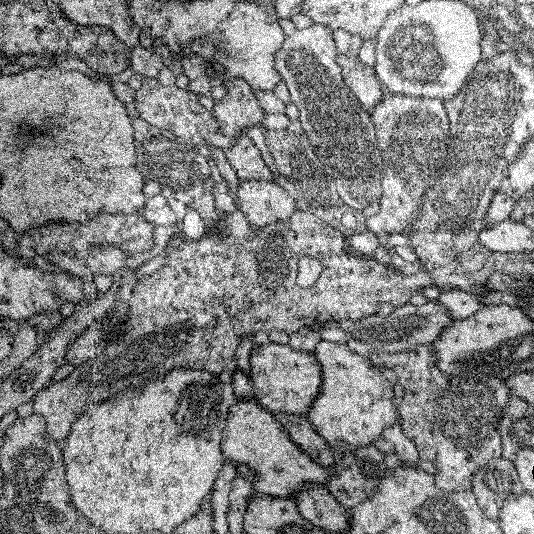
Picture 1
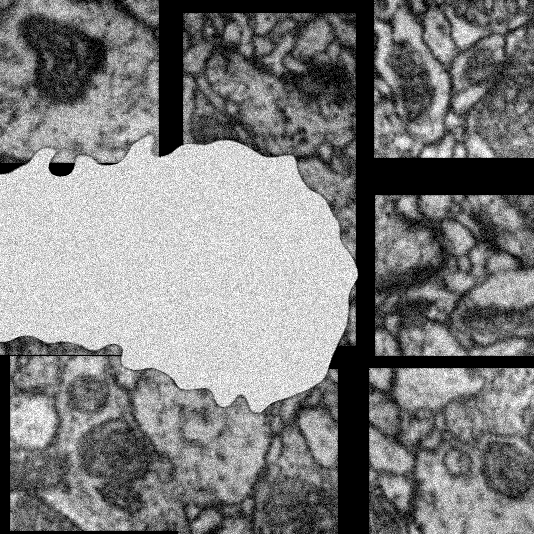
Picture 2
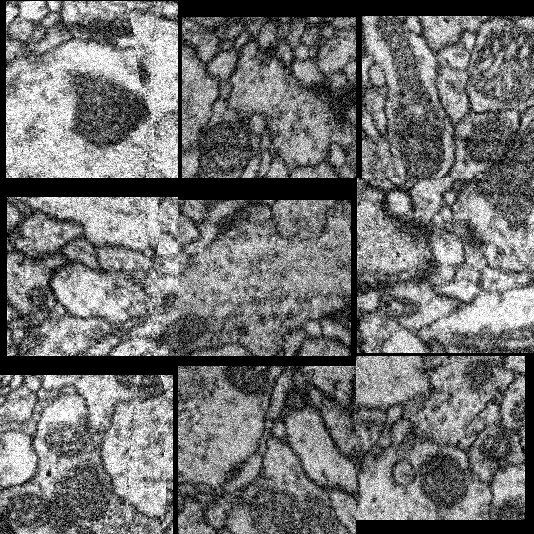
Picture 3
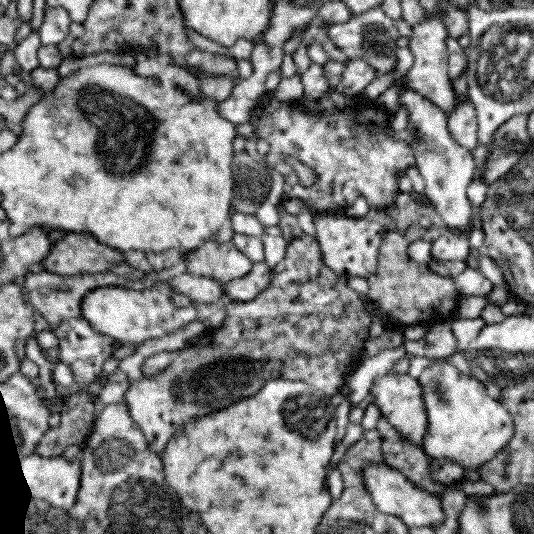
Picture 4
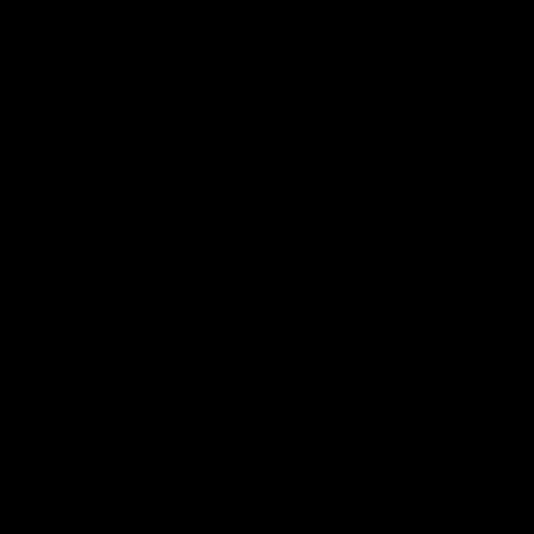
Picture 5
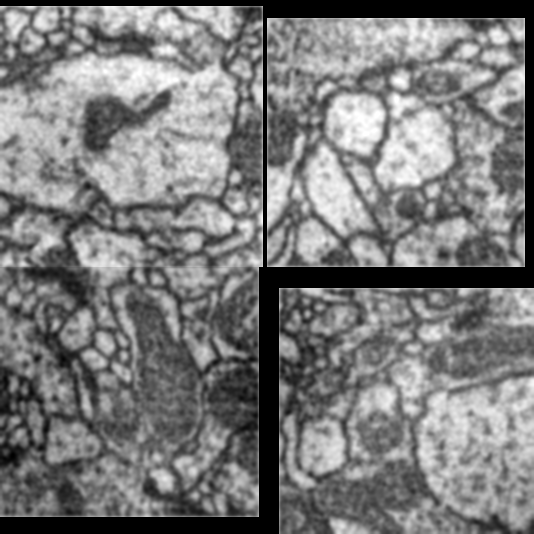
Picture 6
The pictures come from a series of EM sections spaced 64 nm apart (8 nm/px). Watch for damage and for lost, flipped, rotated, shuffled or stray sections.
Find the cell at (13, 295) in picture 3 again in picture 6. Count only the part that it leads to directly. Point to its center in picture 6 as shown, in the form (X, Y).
(46, 247)

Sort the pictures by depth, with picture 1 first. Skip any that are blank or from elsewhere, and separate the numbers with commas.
1, 6, 3, 2, 4

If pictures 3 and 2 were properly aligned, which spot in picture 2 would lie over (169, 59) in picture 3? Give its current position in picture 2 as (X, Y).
(120, 37)

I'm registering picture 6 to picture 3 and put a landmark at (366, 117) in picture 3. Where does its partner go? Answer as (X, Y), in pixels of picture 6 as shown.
(114, 383)

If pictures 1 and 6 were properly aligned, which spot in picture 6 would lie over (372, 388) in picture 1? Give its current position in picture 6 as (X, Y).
(429, 132)

